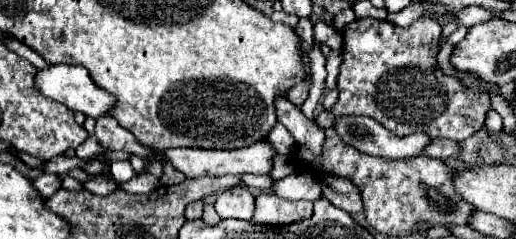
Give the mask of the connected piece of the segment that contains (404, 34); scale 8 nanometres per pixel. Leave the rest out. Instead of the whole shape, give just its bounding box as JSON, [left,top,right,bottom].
[316,18,490,142]

